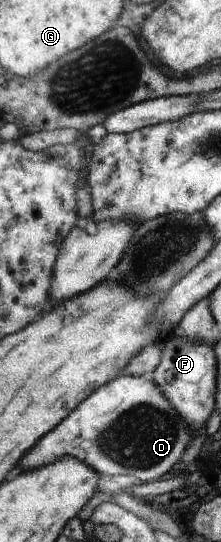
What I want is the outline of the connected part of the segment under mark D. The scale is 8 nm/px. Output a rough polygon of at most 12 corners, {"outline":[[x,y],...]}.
{"outline":[[120,374],[22,457],[67,454],[156,482],[193,431],[161,388]]}

